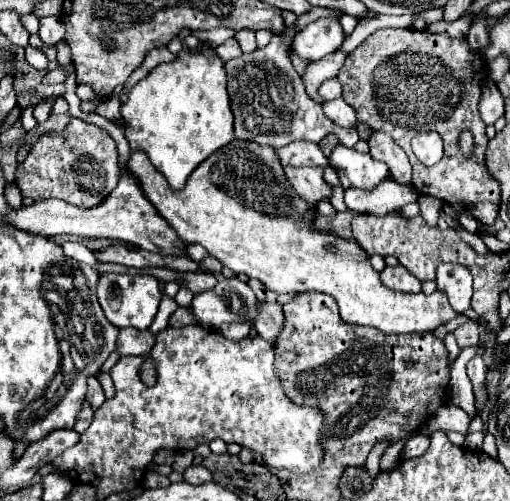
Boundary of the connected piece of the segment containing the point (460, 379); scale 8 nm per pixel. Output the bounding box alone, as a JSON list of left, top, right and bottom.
[450,343,487,417]

